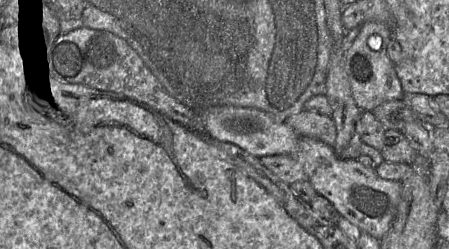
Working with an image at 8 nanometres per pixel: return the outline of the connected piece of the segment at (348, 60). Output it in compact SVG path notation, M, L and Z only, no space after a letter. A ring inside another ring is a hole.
M367 21L361 25L352 46L344 51L344 67L352 96L362 111L373 111L382 103L401 99L405 95L395 70L396 64L387 54L387 45L392 37L393 33L387 24Z

